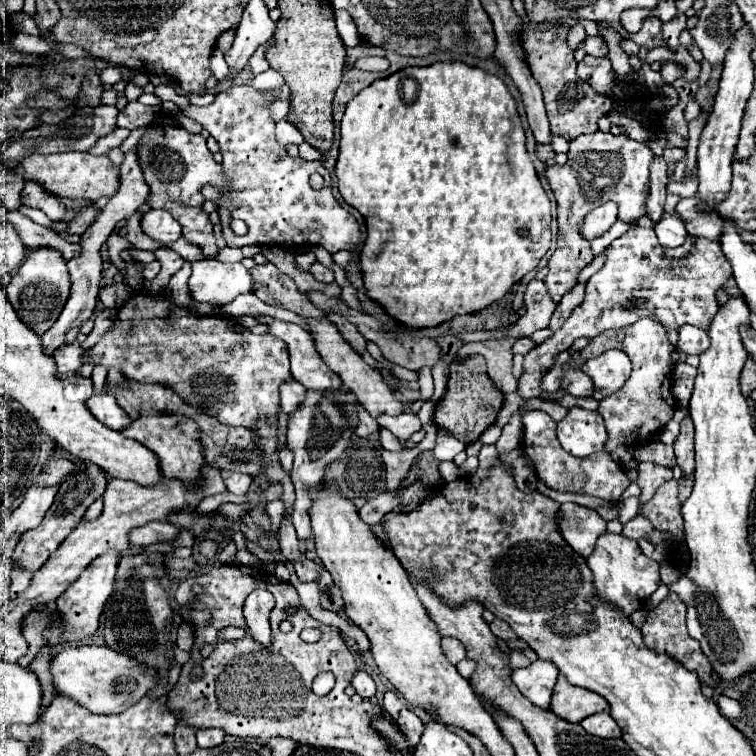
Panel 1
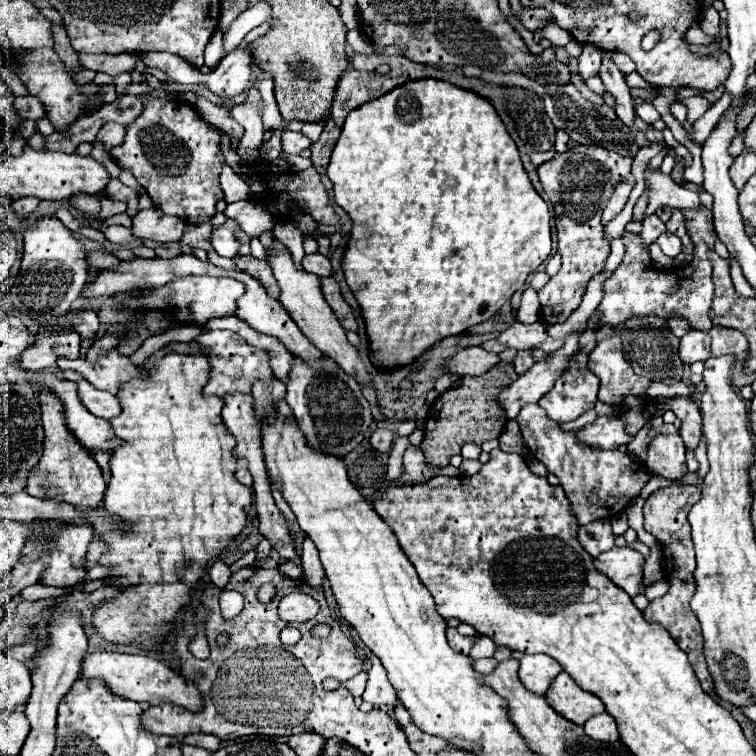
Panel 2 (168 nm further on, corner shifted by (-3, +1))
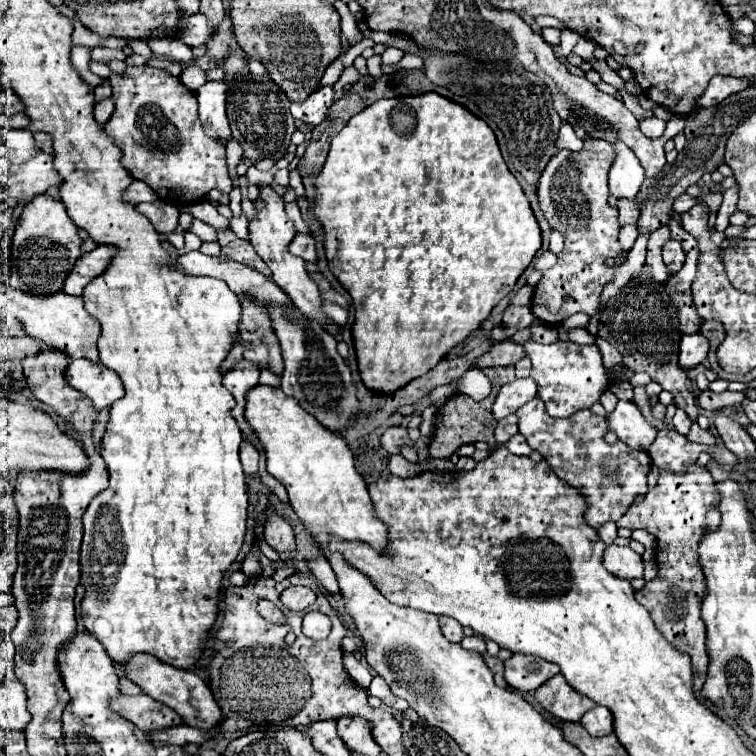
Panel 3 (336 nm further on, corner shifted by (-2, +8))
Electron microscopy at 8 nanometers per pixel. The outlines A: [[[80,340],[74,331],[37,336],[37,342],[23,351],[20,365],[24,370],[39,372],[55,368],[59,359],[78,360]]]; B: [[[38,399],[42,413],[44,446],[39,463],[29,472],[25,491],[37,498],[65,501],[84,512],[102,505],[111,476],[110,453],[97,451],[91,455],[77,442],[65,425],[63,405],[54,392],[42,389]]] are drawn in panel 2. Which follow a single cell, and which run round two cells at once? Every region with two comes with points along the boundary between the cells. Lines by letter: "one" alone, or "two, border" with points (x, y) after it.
A: one
B: two, border (93, 455), (101, 470), (103, 479), (107, 483)

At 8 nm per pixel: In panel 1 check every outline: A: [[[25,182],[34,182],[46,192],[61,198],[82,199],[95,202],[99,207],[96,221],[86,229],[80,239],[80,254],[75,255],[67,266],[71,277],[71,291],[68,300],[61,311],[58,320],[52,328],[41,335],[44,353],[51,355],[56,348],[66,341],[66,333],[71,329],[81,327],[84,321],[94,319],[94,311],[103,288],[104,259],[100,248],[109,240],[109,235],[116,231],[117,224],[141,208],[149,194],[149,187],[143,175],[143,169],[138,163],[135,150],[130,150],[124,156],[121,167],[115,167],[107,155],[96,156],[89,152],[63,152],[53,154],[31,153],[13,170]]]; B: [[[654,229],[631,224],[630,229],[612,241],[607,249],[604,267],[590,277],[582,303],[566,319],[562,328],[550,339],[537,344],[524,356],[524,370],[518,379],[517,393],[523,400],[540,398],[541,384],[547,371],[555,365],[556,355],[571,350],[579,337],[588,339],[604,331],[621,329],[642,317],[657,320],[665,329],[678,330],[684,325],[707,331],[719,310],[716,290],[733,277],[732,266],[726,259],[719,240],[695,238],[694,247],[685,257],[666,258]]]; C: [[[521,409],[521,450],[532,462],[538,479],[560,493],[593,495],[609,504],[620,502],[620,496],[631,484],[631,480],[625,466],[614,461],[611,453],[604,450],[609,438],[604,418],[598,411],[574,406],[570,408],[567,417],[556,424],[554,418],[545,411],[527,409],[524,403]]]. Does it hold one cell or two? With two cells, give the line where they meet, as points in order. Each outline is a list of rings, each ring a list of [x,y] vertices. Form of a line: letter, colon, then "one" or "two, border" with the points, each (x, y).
A: two, border (119, 168), (119, 182), (115, 191), (109, 196), (102, 196), (95, 202)
B: one
C: two, border (557, 424), (557, 441), (565, 450), (575, 456), (582, 457), (603, 450)

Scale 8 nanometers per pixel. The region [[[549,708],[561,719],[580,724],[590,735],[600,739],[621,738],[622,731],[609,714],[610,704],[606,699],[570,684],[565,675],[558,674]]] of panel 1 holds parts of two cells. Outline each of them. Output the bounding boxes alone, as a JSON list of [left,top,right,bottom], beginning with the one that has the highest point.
[[549,674,610,724],[580,713,621,739]]

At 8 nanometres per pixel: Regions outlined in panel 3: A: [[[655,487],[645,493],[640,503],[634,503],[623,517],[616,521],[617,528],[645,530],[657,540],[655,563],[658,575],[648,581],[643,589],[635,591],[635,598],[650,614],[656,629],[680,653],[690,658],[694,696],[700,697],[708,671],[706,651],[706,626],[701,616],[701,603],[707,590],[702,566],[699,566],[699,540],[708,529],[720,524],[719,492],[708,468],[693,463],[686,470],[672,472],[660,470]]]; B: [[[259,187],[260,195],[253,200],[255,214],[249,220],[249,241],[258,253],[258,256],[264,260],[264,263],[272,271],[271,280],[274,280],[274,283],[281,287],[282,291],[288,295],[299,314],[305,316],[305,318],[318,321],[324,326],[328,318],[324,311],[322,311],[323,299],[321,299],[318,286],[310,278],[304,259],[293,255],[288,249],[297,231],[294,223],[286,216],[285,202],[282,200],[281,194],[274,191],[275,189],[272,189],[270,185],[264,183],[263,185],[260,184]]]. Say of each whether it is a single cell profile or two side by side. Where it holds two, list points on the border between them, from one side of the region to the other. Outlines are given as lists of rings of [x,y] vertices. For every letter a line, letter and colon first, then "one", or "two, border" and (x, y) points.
A: one
B: one

